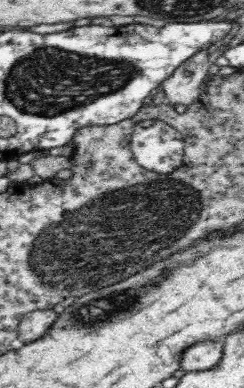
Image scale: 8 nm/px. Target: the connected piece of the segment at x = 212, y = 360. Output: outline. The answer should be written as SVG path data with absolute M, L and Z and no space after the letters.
M202 342L191 347L181 359L182 369L188 372L205 372L218 367L224 355L224 345L219 342Z

